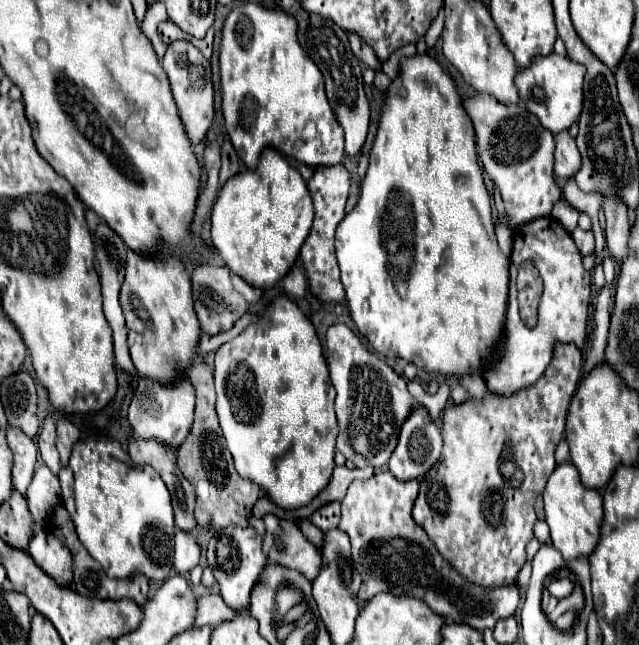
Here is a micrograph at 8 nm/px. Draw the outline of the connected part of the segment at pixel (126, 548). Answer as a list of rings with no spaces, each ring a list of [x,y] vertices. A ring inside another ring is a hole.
[[[94,433],[80,439],[74,449],[68,467],[72,469],[70,493],[74,499],[74,509],[70,517],[76,525],[78,539],[88,549],[88,553],[102,565],[108,577],[124,579],[136,573],[144,573],[150,581],[164,581],[170,575],[174,559],[174,513],[170,503],[170,493],[160,481],[160,475],[150,467],[135,468],[128,451],[118,441]]]

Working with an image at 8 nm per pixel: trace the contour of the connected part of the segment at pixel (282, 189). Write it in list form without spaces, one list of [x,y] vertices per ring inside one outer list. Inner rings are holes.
[[[264,149],[258,167],[222,185],[212,211],[212,241],[230,267],[248,285],[272,289],[294,265],[314,219],[312,199],[302,175],[276,149]]]

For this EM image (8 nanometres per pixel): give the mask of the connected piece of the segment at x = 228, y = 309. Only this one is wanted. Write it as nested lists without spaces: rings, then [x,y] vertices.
[[[196,265],[192,273],[192,291],[194,291],[194,309],[200,319],[202,331],[208,335],[218,335],[230,331],[236,321],[248,311],[250,303],[232,287],[230,271],[226,267],[212,265]]]

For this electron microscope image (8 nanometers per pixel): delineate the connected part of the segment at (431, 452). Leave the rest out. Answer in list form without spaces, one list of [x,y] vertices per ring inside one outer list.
[[[424,407],[414,409],[402,425],[398,445],[388,461],[390,473],[400,479],[418,479],[432,469],[442,451],[442,437],[438,425],[430,419]]]

